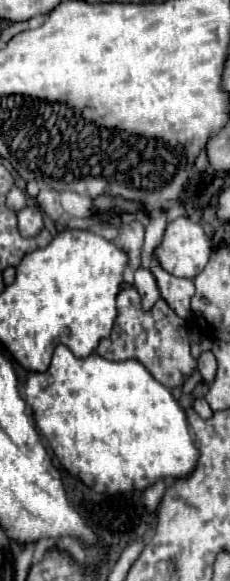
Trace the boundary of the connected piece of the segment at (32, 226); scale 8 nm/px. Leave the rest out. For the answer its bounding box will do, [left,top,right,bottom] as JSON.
[17,207,43,237]

